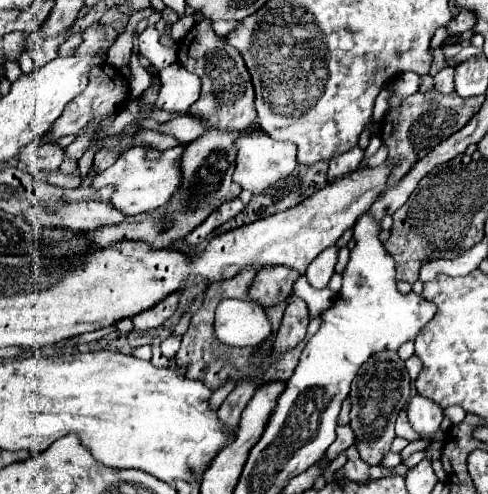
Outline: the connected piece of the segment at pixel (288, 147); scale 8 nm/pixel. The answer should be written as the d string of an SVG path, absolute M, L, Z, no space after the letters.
M262 132L254 134L242 134L236 142L238 146L238 158L236 158L236 172L234 182L238 182L244 190L250 190L254 194L262 194L274 184L286 180L298 166L296 160L296 146L290 142L278 142Z

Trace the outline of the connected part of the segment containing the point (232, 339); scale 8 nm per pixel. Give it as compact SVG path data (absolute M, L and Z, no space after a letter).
M222 300L216 308L214 336L226 346L258 346L272 334L266 310L250 300Z

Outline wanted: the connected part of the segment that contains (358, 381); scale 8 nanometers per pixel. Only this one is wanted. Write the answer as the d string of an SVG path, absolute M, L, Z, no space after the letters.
M378 352L366 364L362 364L362 368L358 370L352 382L352 392L350 392L350 402L352 402L350 428L356 438L354 446L366 464L382 462L382 458L390 450L390 442L396 438L394 434L396 416L410 398L410 378L406 368L402 368L402 364L398 362L392 364L392 370L388 370L388 362L382 358L384 354L386 352Z

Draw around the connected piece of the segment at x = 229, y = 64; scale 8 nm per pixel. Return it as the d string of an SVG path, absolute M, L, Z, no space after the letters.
M210 20L196 22L194 28L180 40L178 62L186 70L198 74L202 80L202 94L190 106L188 116L202 116L212 128L220 130L244 130L256 122L254 86L250 72L238 50L226 42L226 36L218 36L212 30Z

